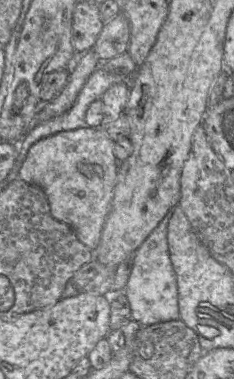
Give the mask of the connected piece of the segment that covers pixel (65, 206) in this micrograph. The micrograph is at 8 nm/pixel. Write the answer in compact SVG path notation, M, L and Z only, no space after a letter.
M83 126L34 143L17 178L40 187L48 199L51 215L70 226L78 239L94 251L100 243L110 211L118 164L114 155L114 141L100 128Z

